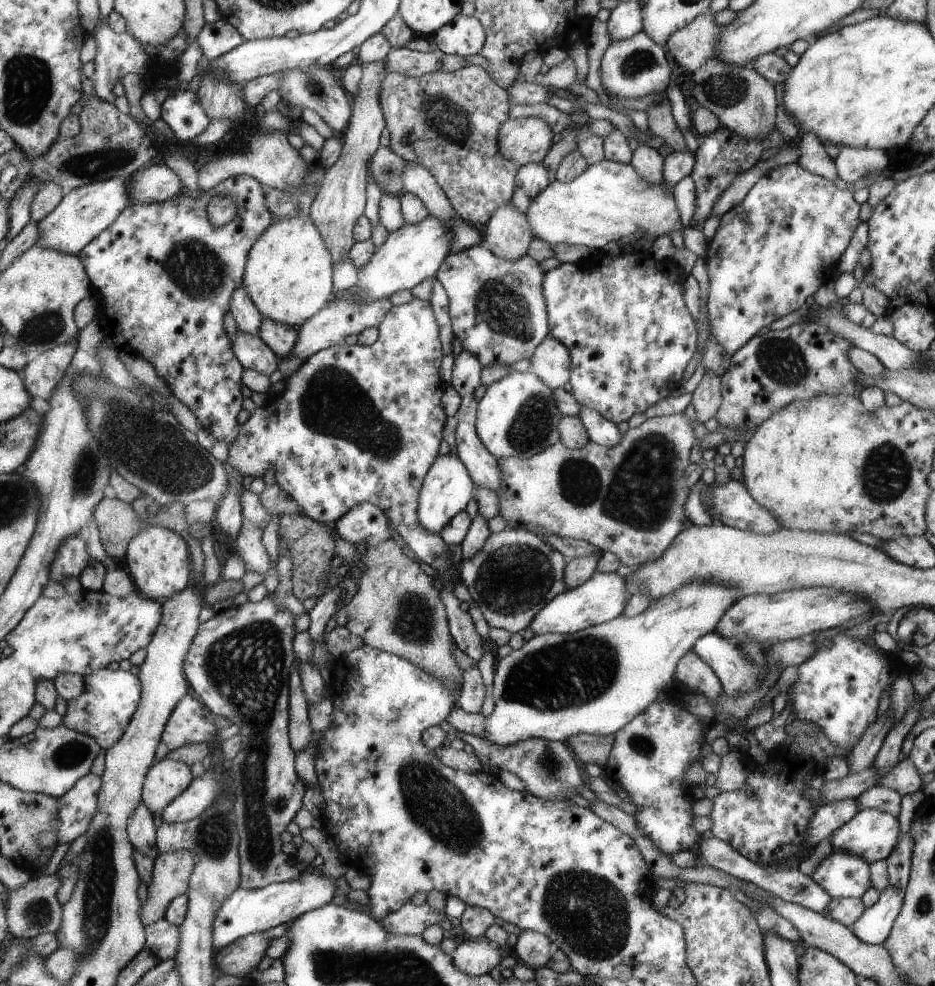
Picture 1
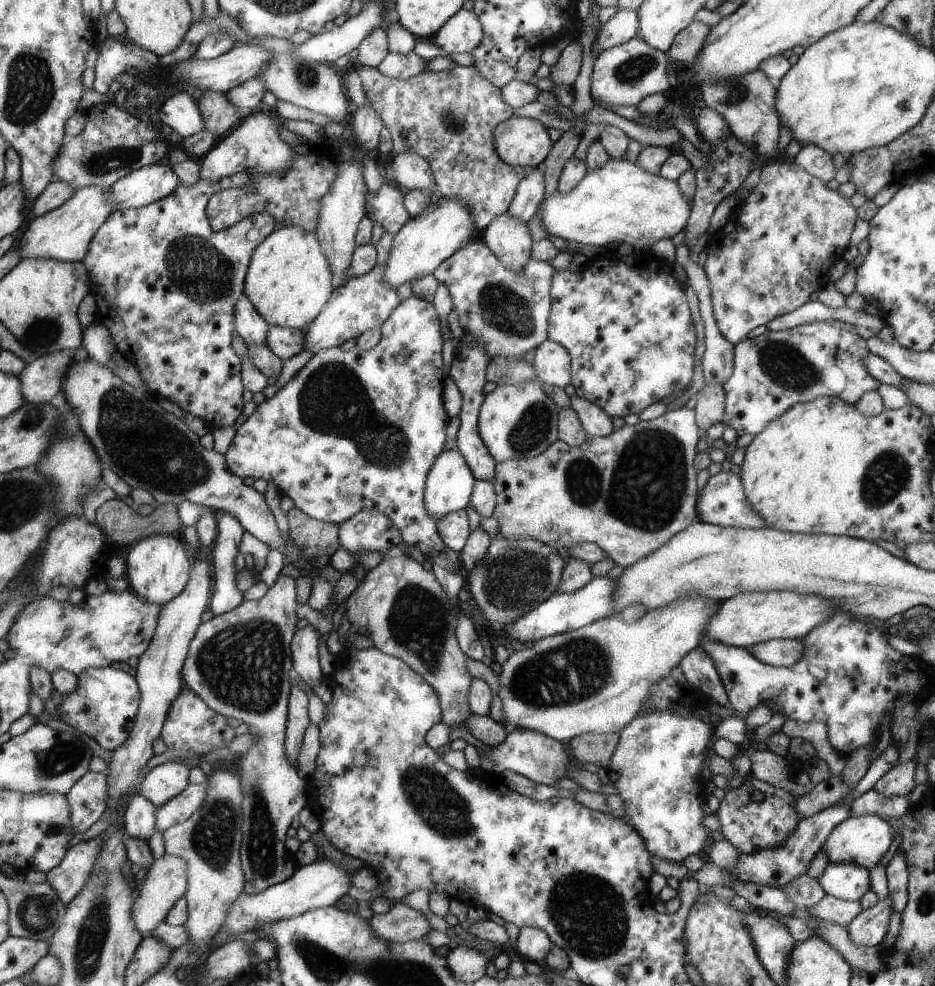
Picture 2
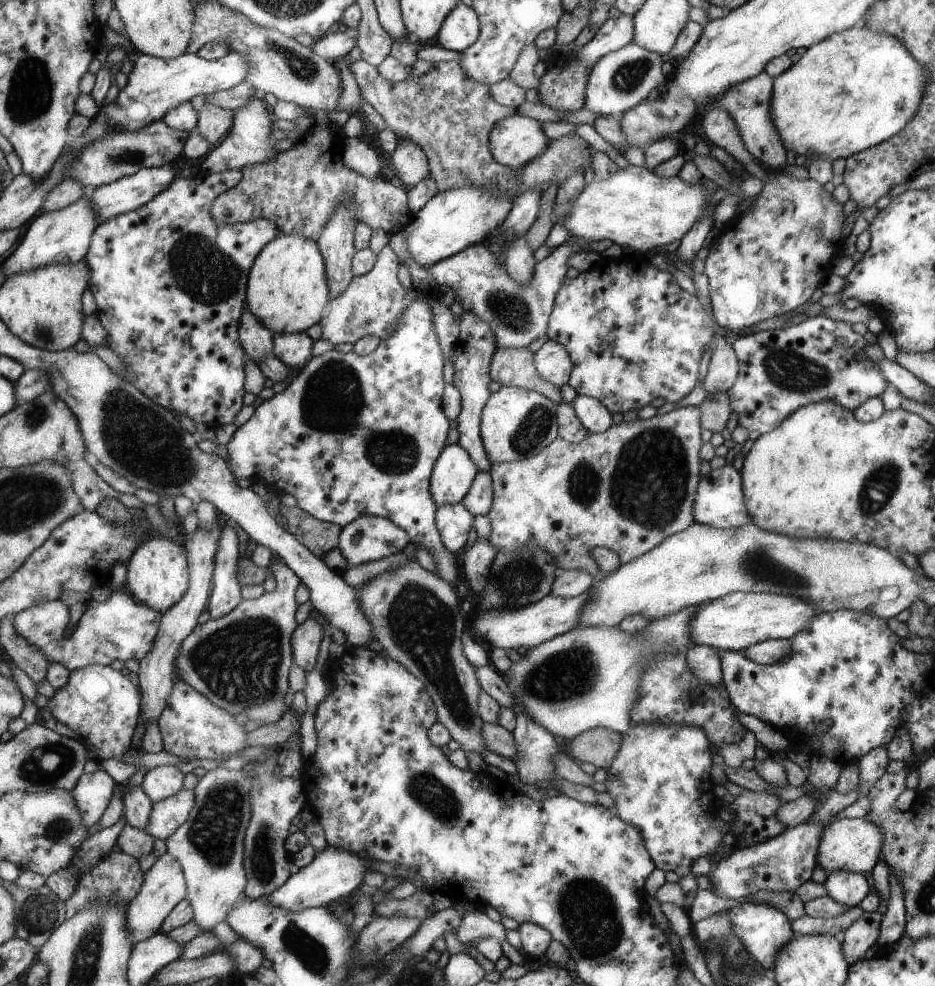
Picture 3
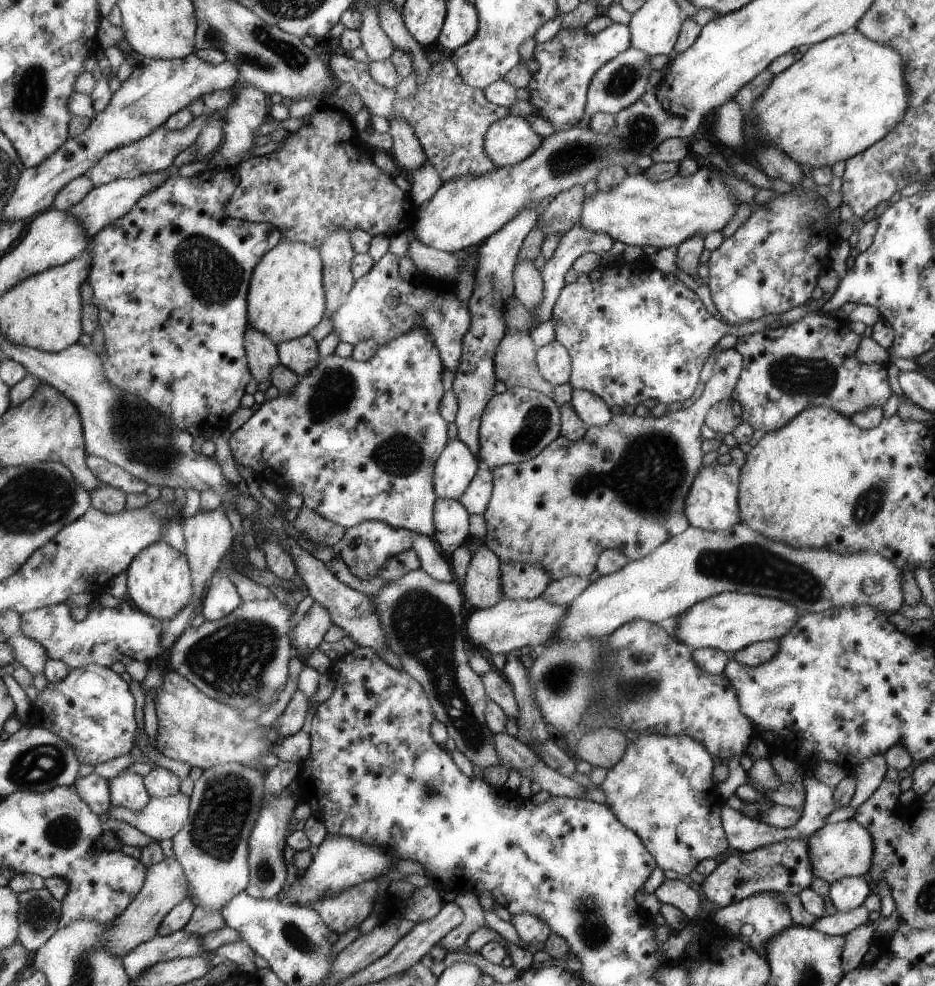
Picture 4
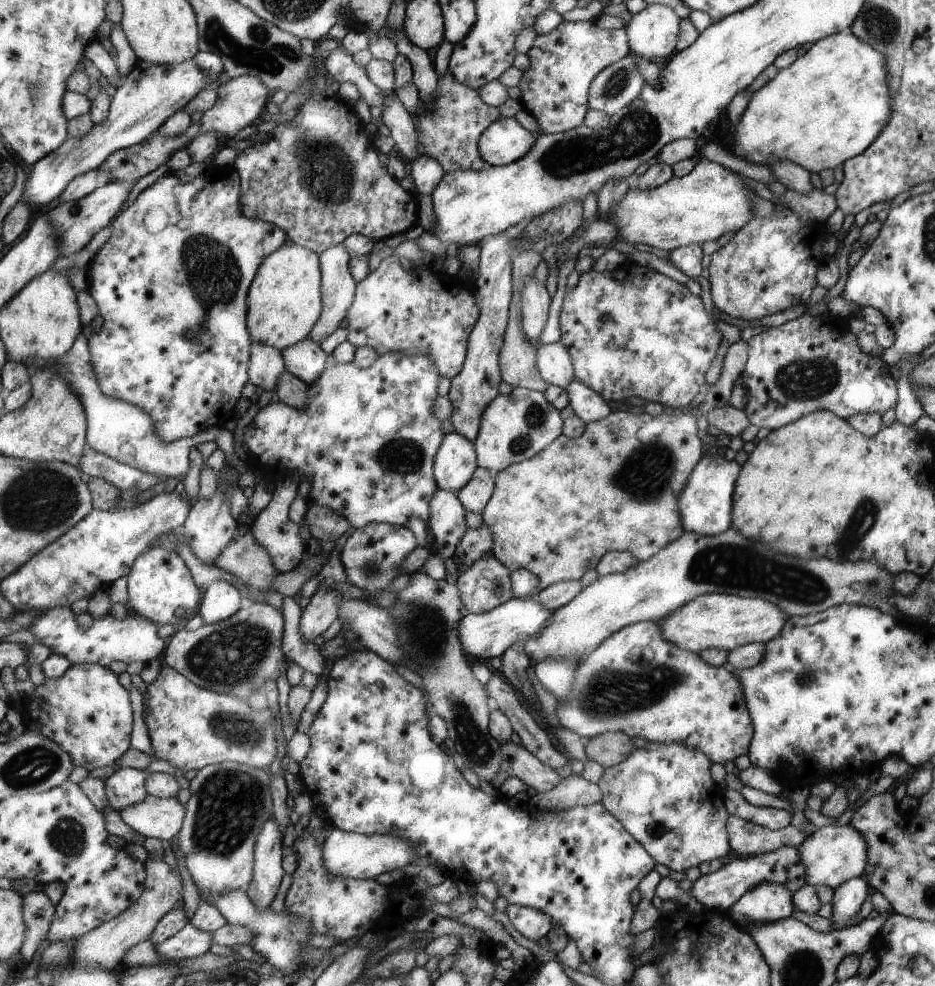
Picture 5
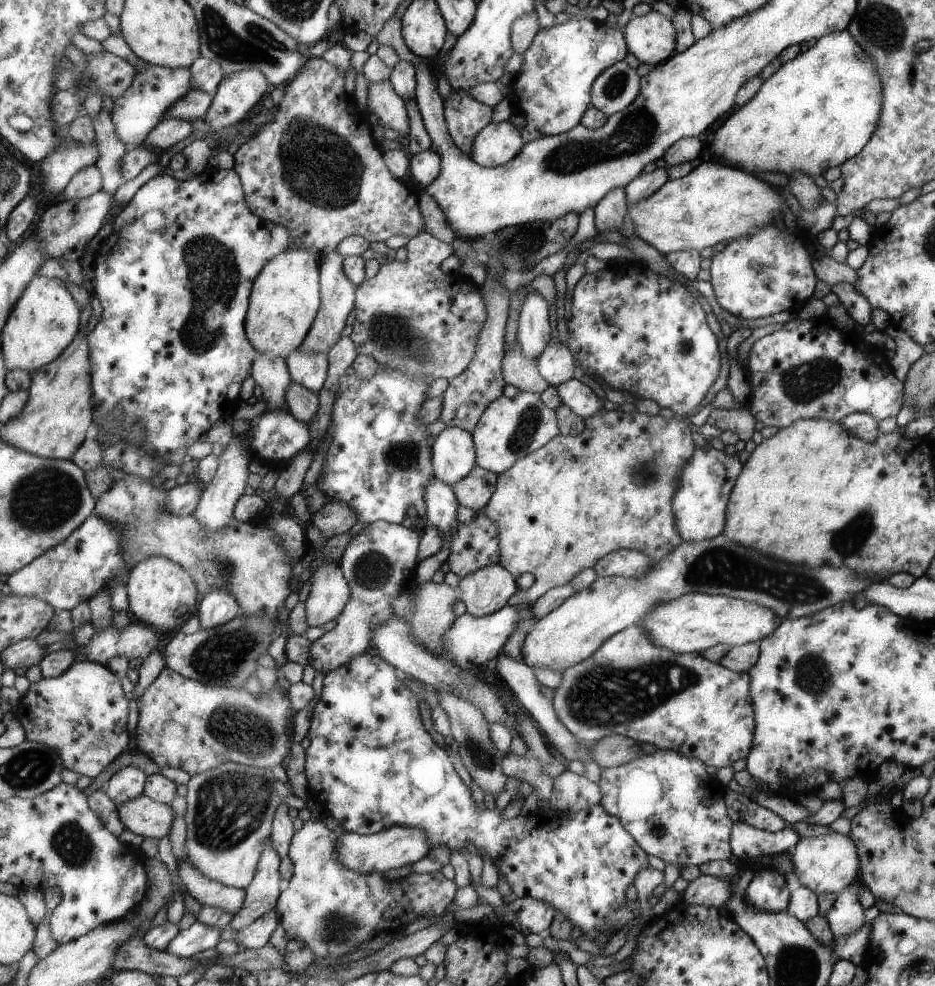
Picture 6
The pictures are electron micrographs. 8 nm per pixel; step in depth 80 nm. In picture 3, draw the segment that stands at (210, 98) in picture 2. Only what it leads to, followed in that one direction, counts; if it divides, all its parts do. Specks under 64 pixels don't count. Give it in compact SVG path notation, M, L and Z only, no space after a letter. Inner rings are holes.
M206 101L200 110L198 134L205 136L211 144L217 146L232 130L235 122L235 110L217 106Z

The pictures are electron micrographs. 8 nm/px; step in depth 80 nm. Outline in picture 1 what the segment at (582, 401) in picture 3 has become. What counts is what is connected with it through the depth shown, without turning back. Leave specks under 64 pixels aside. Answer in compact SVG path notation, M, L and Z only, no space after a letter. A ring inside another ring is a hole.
M585 406L580 407L578 420L582 421L590 442L613 448L621 438L615 425Z

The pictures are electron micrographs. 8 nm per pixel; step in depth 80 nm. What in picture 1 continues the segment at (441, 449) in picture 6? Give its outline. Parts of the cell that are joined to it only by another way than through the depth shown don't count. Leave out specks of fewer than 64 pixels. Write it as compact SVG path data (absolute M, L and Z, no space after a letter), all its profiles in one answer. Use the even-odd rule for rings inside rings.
M447 454L440 456L436 464L425 476L424 488L420 495L420 508L418 518L421 528L425 528L431 534L439 534L445 530L445 526L453 520L459 512L465 511L467 504L473 500L473 488L476 488L469 470L458 455Z

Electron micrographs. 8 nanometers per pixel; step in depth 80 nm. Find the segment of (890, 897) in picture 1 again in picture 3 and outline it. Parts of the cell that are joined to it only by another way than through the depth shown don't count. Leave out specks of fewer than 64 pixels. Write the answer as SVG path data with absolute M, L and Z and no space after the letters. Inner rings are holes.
M863 912L840 936L840 946L849 966L863 959L865 952L876 944L881 916L878 912Z

